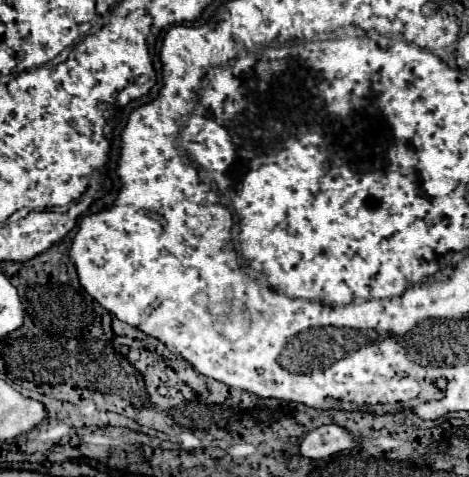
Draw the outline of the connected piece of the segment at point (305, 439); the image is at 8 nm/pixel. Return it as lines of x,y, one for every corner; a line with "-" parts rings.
335,423
321,425
311,433
305,433
299,443
299,455
309,459
323,459
341,451
355,449
359,443
357,439
345,429

